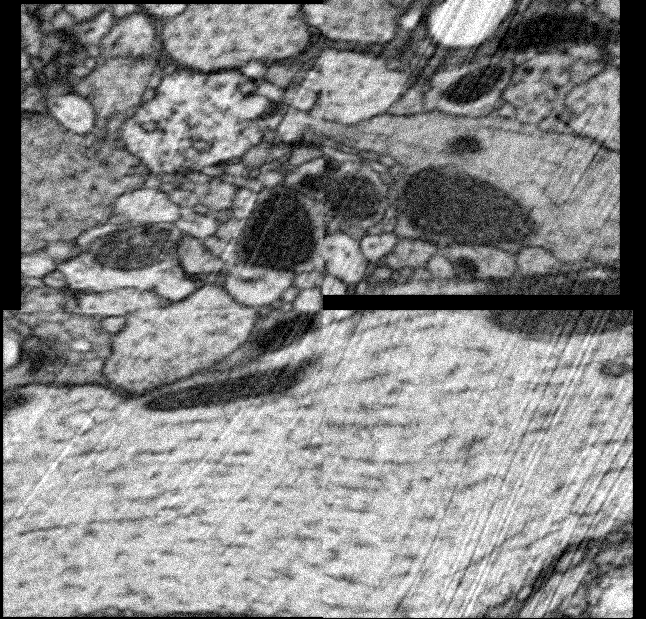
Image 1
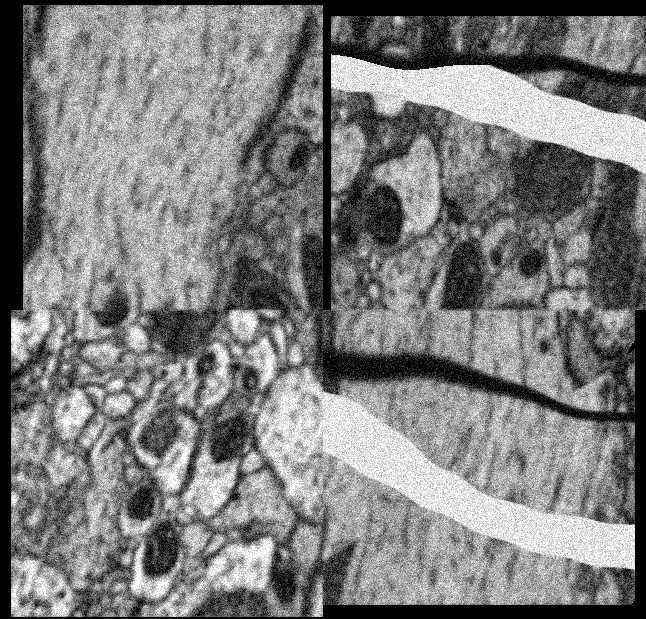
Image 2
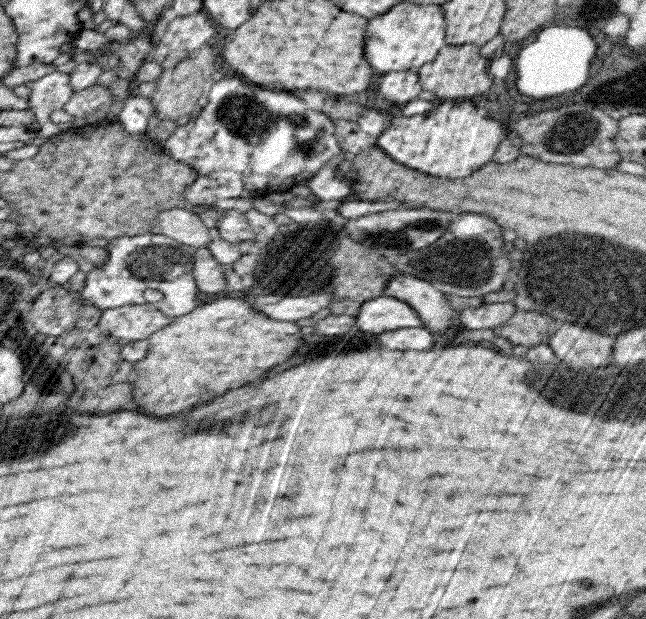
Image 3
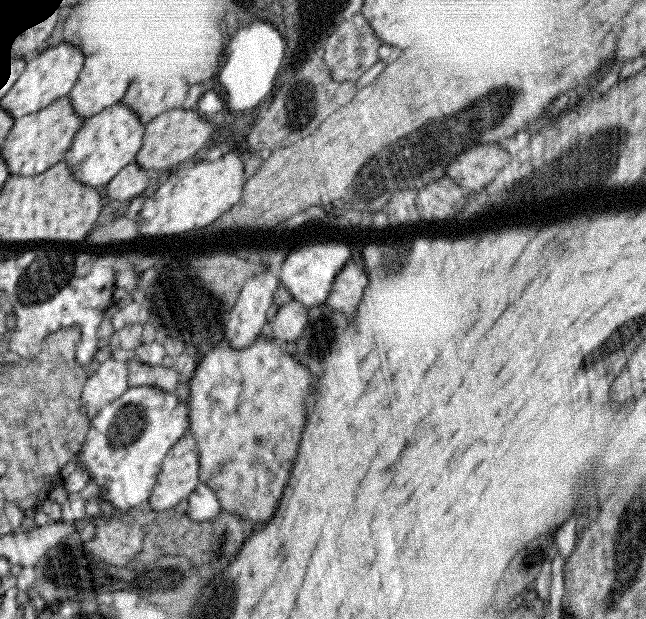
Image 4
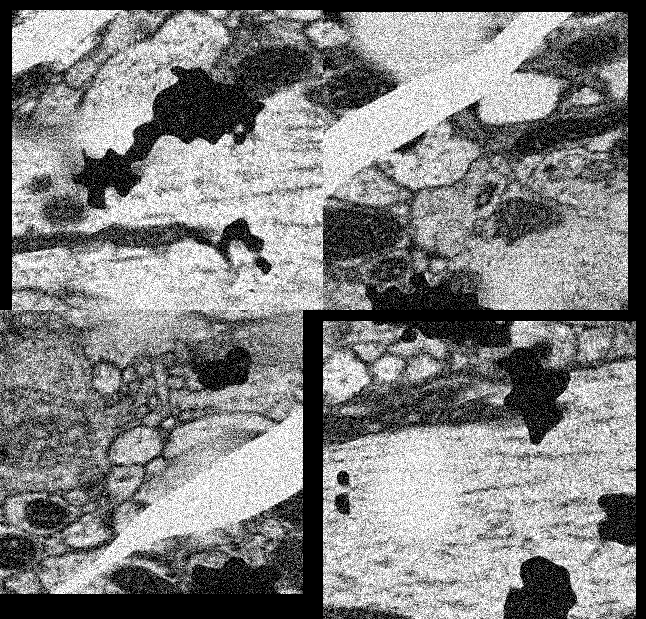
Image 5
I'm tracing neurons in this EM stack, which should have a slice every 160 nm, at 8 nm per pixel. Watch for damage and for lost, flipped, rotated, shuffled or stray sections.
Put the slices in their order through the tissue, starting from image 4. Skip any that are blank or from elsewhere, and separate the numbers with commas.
4, 3, 1, 2, 5

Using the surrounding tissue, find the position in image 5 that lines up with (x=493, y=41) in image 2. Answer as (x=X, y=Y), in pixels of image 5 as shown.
(x=560, y=175)

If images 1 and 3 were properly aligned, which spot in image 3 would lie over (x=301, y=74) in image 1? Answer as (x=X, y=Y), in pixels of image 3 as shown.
(x=357, y=115)

